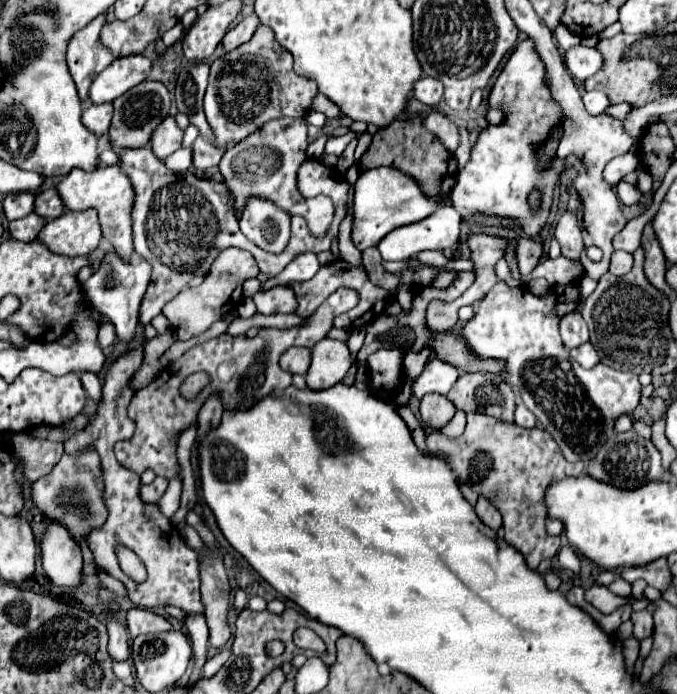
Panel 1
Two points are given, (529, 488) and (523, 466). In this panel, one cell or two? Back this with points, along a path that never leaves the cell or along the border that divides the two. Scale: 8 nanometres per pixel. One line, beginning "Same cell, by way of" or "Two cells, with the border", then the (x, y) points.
Same cell, by way of (532, 484)

